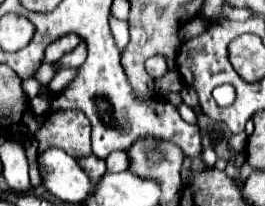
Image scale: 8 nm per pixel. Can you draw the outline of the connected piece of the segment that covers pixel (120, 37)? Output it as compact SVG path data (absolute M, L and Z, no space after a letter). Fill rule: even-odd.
M111 18L111 30L113 30L113 38L115 38L115 44L117 44L117 48L123 52L123 48L125 48L125 46L127 46L127 42L129 42L127 22L119 22L119 20Z

